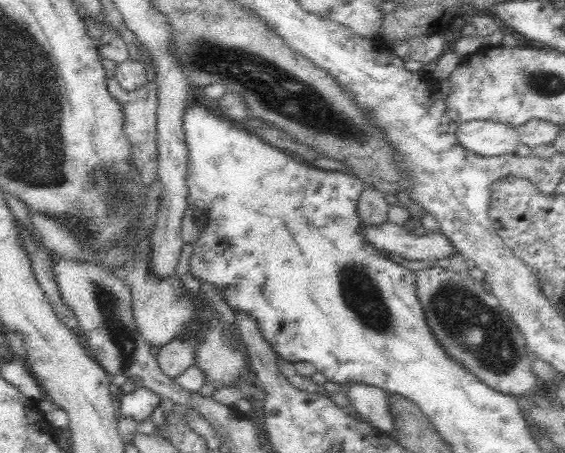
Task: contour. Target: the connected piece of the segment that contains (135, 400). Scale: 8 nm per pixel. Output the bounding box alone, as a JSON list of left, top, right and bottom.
[118,386,160,422]

